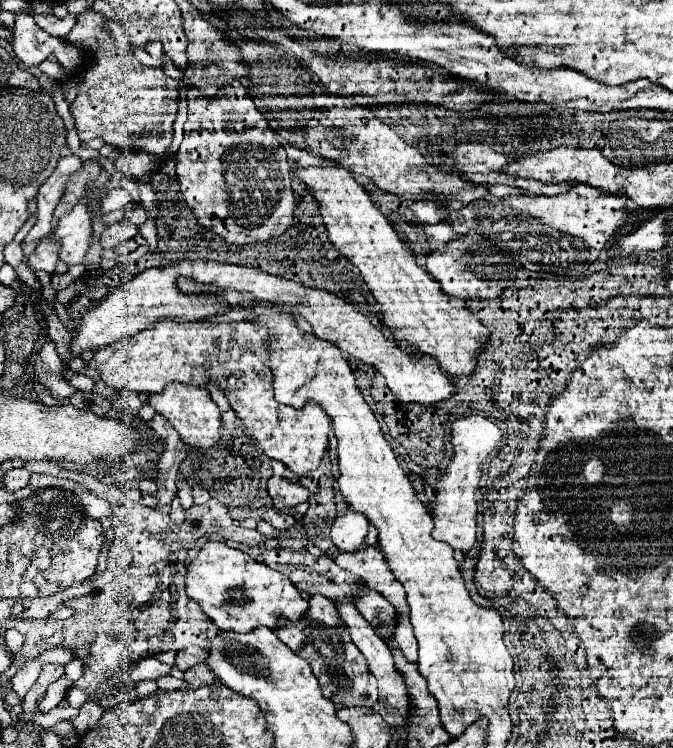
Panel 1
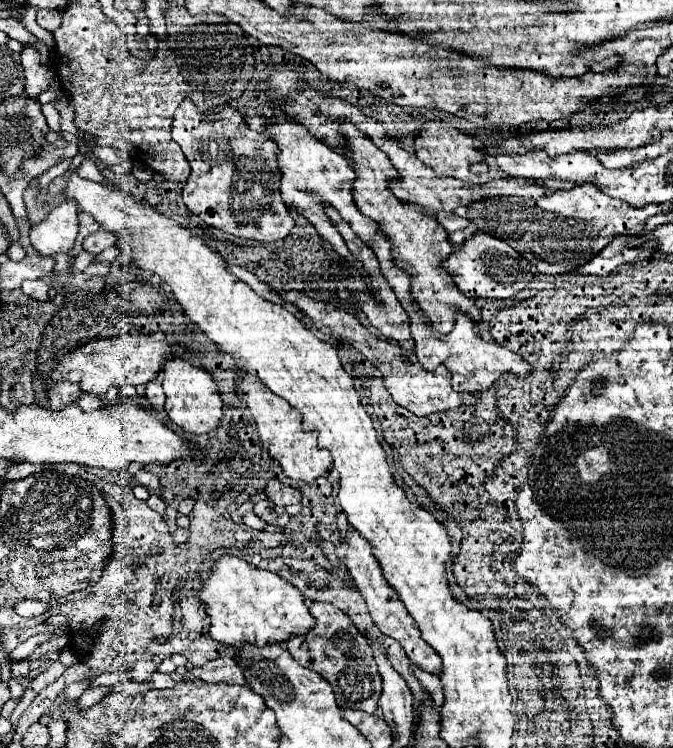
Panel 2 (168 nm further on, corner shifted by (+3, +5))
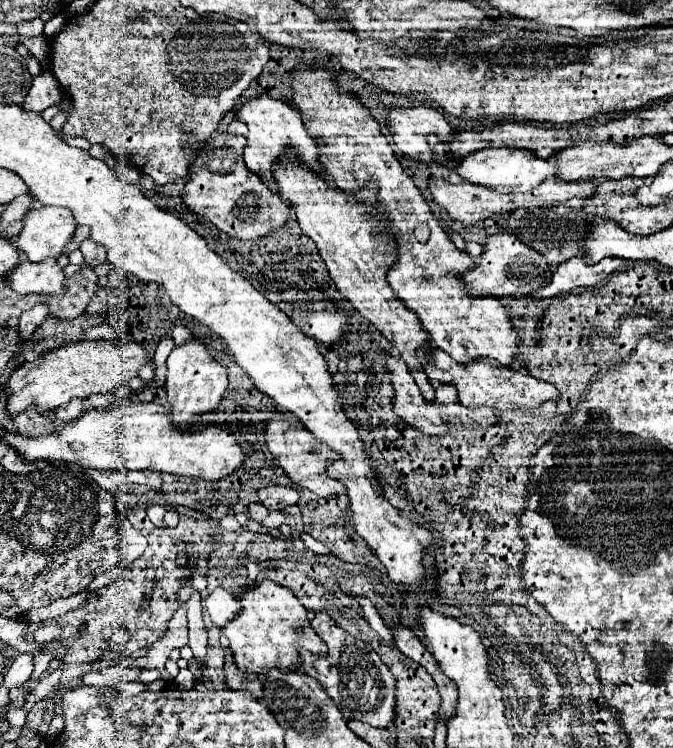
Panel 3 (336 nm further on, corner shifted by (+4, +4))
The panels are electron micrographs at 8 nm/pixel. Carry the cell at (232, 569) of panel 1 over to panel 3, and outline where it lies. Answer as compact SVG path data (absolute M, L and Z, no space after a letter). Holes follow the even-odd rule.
M263 580L257 586L239 588L237 594L243 608L231 622L227 622L221 632L229 642L229 650L233 652L235 664L243 672L267 674L269 668L295 670L301 664L299 648L305 648L317 656L327 654L325 642L315 634L309 624L305 606L289 588L279 586L271 580Z

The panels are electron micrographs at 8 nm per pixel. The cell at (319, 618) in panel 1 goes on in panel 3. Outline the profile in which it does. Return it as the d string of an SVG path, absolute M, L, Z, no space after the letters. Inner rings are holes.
M317 612L311 620L311 626L315 628L317 636L327 644L329 652L325 656L315 656L307 650L301 650L299 656L303 672L323 684L323 688L347 720L361 720L371 726L385 728L395 716L395 678L391 676L379 654L347 634L341 626L337 626L329 612Z

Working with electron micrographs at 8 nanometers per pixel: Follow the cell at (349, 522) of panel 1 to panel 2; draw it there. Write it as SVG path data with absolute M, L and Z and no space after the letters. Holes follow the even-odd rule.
M350 529L350 531L348 531L348 537L346 537L346 547L348 547L348 551L346 551L344 563L348 565L348 571L350 571L352 579L354 579L354 585L356 585L356 587L360 589L360 593L364 595L364 601L366 601L366 605L368 605L368 611L370 611L374 623L378 625L378 629L380 629L384 635L396 639L396 641L404 647L406 655L410 657L410 661L412 661L416 667L420 667L422 671L428 671L428 673L432 673L432 675L438 675L438 673L440 673L440 663L442 663L440 655L420 637L420 631L414 627L414 621L412 621L412 617L408 615L406 607L400 603L396 591L394 591L394 589L388 585L388 581L384 579L382 569L380 569L380 563L378 563L378 559L372 555L372 547L368 545L368 541L362 539L358 531Z

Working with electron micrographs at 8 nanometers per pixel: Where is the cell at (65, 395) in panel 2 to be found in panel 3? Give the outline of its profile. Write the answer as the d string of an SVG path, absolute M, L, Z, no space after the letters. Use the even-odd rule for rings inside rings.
M77 400L73 406L71 406L71 404L69 404L69 406L59 406L59 408L55 410L55 416L57 416L57 420L61 420L61 422L71 422L71 420L75 420L81 412L85 412L85 406L83 406L81 400Z

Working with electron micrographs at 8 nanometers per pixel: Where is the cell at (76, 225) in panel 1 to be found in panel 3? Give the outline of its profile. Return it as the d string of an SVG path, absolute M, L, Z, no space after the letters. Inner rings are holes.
M33 208L23 218L23 230L15 238L15 246L25 252L31 262L59 258L65 244L73 238L75 228L75 218L67 208Z

